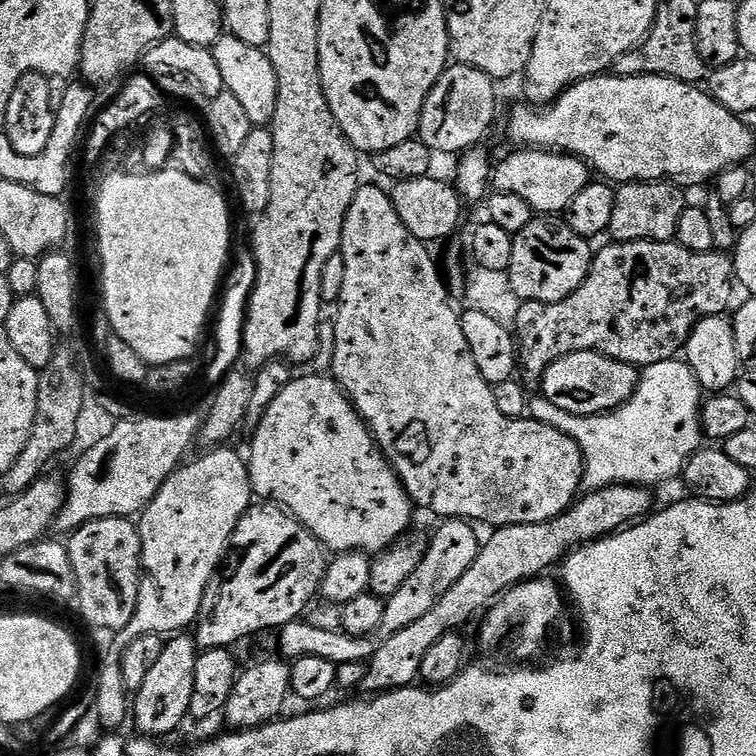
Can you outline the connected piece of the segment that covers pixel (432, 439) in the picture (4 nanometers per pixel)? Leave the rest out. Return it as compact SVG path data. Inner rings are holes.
M361 183L354 194L354 202L350 202L350 210L342 226L339 254L346 262L346 279L342 282L342 294L334 308L337 312L336 368L344 372L346 379L352 380L352 389L349 387L346 395L356 408L356 413L368 425L376 447L386 457L389 466L396 471L396 477L408 491L408 496L417 509L425 508L426 511L440 516L439 518L459 518L469 522L481 520L482 523L492 524L496 528L504 528L508 524L541 524L555 516L561 516L572 507L582 488L584 460L579 446L561 430L531 418L507 417L498 410L493 385L482 378L478 365L474 362L474 354L470 354L470 342L466 342L466 334L462 334L461 313L455 312L451 302L444 297L446 284L442 279L441 269L440 272L436 269L428 250L429 245L410 234L405 223L398 218L389 193L385 190L383 192L376 184Z

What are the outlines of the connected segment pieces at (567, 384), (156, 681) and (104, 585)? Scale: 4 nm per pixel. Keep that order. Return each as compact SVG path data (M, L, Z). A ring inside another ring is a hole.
M575 352L558 358L539 377L539 391L550 403L574 416L596 416L614 411L634 394L641 373L635 364L623 364L600 352Z
M176 634L169 640L172 641L169 644L167 641L161 647L158 662L154 662L154 666L150 666L150 674L146 674L146 682L142 682L140 689L135 692L134 703L130 708L131 719L133 721L136 719L135 731L148 738L168 738L164 736L170 735L183 720L189 719L190 694L194 694L194 666L198 655L196 641L188 634Z
M107 516L86 522L67 537L70 566L76 579L75 603L80 603L80 616L92 628L105 628L109 634L124 629L134 618L142 599L142 542L135 519Z

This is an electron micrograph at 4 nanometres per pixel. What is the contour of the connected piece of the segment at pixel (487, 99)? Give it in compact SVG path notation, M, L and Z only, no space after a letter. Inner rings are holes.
M458 63L445 68L422 106L418 139L433 154L463 154L468 149L477 147L483 141L480 139L491 130L492 119L496 116L495 87L497 85L492 77L477 68Z

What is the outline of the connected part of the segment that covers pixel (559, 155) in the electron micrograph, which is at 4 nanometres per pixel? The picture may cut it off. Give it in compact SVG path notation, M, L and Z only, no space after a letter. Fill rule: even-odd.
M527 146L512 151L516 152L510 153L501 164L499 161L493 167L491 187L502 194L518 194L518 198L530 202L533 213L563 213L590 182L588 165L567 152Z

